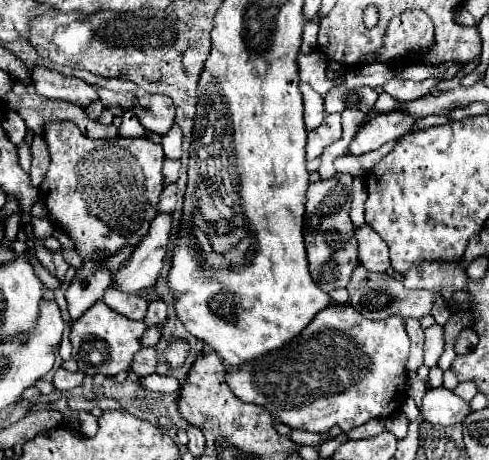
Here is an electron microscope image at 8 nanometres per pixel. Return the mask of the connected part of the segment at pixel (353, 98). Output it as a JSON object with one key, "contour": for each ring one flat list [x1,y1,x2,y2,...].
{"contour":[[331,89,331,91,325,95,325,111,327,111,327,113,341,113,349,103,351,103,351,105,357,105,357,103,359,103,357,93,351,93,349,97,345,97,341,89]]}

